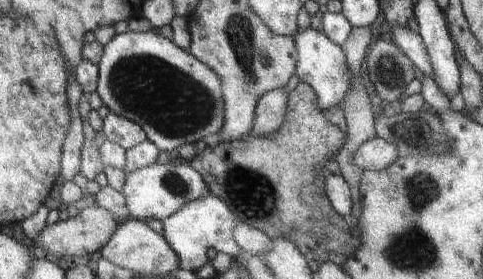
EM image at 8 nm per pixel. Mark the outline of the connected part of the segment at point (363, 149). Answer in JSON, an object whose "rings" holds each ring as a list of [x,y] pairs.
{"rings":[[[378,137],[363,142],[355,151],[353,163],[361,171],[381,171],[398,156],[397,147]]]}

